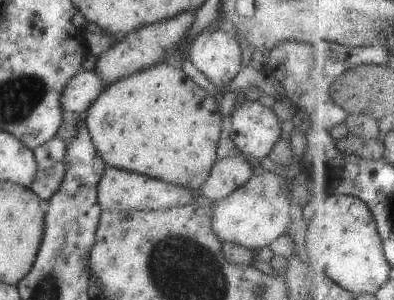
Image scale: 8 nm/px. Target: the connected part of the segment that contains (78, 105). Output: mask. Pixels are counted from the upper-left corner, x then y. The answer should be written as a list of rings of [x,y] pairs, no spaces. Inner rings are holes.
[[[80,70],[64,85],[59,98],[60,106],[63,111],[83,115],[103,88],[104,84],[97,73]]]

